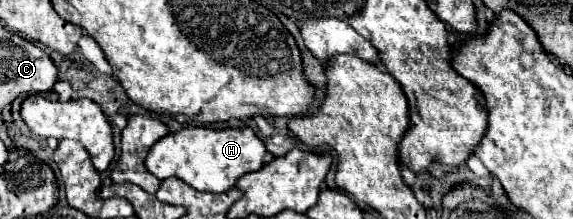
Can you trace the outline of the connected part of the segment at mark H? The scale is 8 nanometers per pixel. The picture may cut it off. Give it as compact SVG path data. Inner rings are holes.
M184 127L176 133L164 135L156 141L146 155L146 169L160 181L168 177L178 177L194 189L224 193L234 187L236 179L244 173L258 171L266 155L264 143L250 129L208 129L208 127Z

